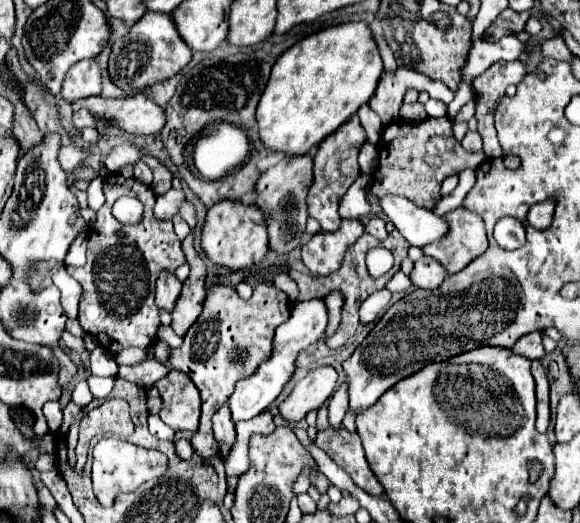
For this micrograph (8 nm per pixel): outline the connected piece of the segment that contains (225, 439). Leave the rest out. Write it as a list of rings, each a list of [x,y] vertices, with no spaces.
[[[223,404],[213,416],[213,434],[219,442],[219,454],[223,454],[225,458],[235,442],[235,424],[231,422],[231,412],[227,404]]]

